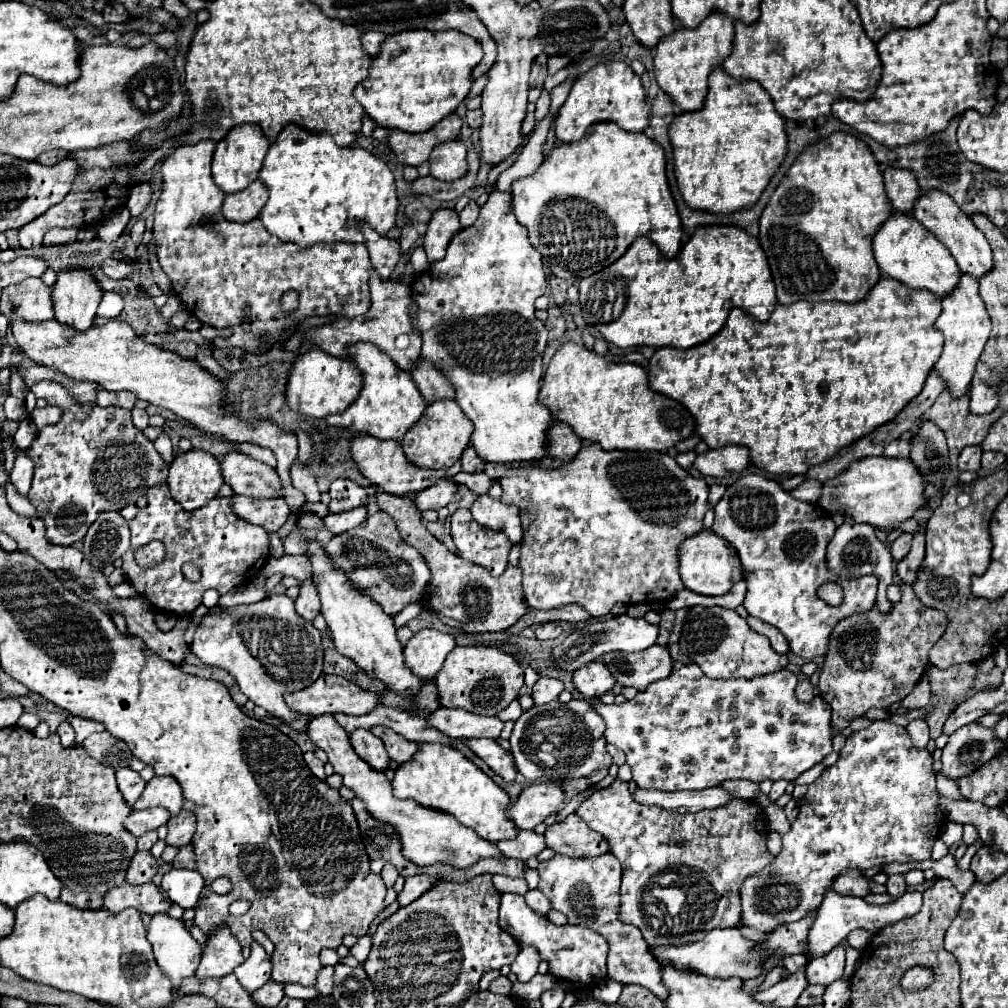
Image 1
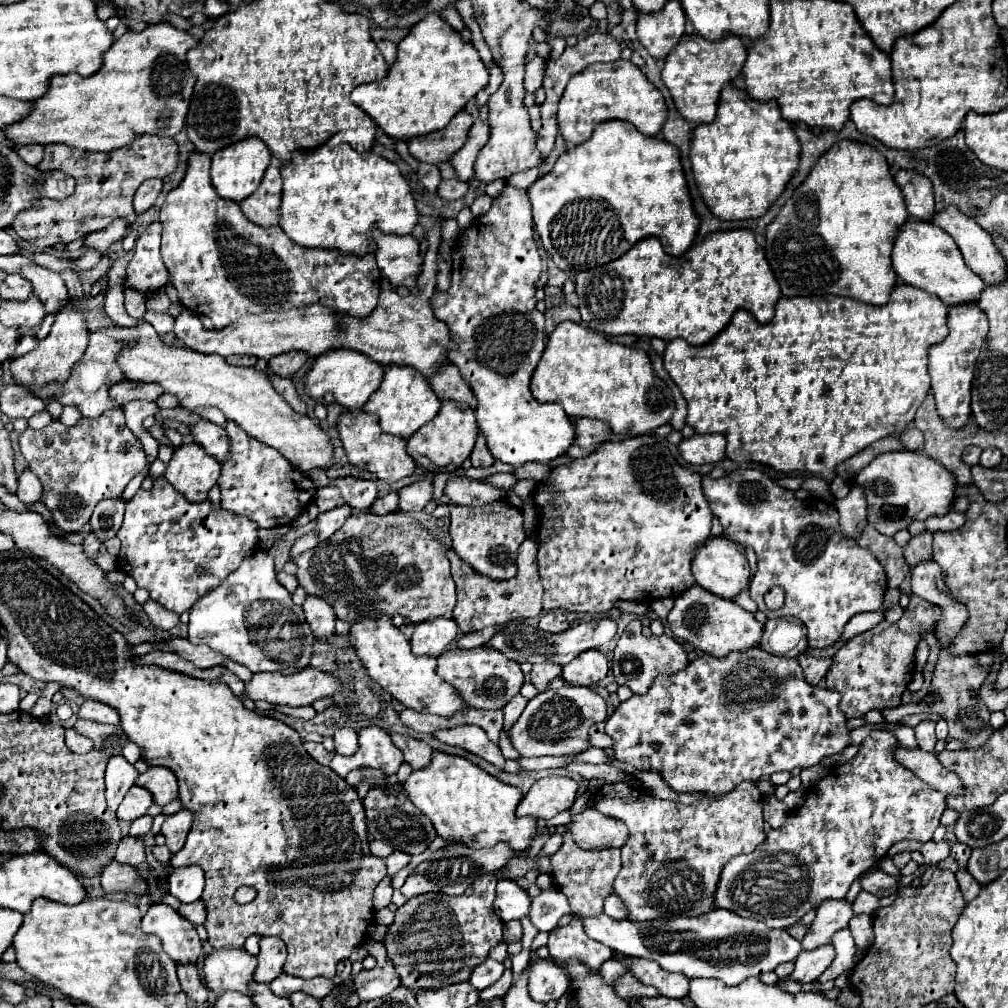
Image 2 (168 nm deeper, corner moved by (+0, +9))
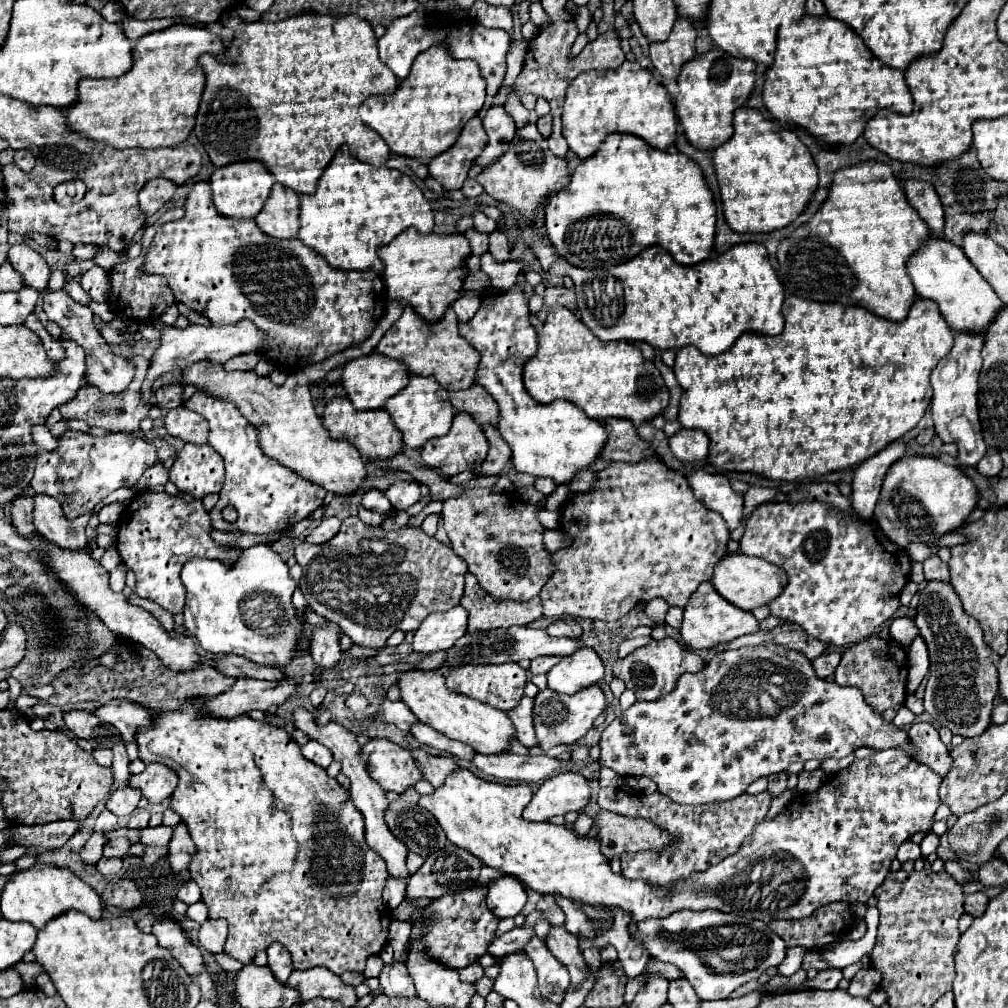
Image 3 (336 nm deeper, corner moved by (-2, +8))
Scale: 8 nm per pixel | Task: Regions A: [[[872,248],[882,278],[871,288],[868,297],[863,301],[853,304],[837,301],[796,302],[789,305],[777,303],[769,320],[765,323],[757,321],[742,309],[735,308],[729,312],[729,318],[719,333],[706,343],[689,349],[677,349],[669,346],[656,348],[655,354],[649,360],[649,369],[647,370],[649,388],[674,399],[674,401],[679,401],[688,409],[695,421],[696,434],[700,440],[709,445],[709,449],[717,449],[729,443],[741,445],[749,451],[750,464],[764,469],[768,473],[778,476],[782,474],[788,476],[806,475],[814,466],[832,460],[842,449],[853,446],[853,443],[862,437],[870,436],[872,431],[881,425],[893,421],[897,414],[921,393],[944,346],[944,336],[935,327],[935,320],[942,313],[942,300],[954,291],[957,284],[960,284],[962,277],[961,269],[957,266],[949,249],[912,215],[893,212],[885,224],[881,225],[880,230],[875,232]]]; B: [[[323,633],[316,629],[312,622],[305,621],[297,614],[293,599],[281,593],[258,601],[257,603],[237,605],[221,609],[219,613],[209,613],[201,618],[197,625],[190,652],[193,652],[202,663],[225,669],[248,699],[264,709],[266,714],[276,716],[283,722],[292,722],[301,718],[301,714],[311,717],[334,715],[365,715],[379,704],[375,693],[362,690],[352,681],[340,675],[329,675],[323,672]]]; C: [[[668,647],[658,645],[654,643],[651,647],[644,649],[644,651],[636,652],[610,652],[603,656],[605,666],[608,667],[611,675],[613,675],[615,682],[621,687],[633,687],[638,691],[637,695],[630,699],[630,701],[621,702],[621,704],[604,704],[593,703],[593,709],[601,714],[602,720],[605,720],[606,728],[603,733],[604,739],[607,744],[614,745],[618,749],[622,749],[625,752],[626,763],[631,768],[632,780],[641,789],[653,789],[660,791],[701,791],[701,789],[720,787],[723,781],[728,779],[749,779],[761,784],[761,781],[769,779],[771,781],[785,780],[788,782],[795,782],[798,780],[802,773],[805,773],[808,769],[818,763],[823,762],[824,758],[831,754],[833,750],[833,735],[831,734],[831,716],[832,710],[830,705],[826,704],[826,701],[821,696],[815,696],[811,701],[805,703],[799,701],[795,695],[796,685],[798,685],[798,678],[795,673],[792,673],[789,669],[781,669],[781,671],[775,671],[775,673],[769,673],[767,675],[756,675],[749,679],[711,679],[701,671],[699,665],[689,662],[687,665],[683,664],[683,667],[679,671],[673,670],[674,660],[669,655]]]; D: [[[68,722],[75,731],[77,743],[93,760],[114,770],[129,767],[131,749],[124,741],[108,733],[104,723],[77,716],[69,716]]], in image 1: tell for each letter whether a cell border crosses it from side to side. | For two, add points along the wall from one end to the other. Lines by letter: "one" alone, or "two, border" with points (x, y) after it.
A: two, border (882, 276), (889, 276), (911, 288), (922, 288), (930, 291), (941, 300)
B: two, border (323, 674), (302, 688), (288, 691), (283, 695), (282, 699), (288, 708), (300, 714)
C: two, border (672, 669), (666, 677), (653, 680), (643, 690), (638, 692)
D: two, border (106, 730), (92, 732), (79, 743)

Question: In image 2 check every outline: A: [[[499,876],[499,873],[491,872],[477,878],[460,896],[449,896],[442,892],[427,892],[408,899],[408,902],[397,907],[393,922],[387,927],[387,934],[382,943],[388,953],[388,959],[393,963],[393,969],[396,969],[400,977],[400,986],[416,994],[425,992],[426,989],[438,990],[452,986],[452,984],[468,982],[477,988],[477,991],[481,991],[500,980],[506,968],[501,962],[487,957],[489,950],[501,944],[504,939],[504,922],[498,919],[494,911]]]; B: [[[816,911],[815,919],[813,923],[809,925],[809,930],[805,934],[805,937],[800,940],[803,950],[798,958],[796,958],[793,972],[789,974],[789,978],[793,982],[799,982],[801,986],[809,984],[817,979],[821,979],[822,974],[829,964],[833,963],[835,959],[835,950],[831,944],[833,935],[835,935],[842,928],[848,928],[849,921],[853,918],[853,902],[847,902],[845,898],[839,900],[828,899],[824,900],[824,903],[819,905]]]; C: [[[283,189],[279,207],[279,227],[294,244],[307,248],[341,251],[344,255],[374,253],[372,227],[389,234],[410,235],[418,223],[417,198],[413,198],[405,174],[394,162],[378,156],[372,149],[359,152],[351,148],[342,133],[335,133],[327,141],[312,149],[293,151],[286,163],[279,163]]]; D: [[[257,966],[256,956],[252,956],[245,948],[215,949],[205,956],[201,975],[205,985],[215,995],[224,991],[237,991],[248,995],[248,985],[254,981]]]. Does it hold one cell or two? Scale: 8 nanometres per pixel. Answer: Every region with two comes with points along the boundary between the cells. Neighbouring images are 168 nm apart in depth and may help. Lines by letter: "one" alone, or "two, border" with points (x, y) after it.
A: two, border (487, 958), (472, 970), (468, 981)
B: two, border (830, 944), (821, 944), (813, 949), (803, 950)
C: one
D: one

